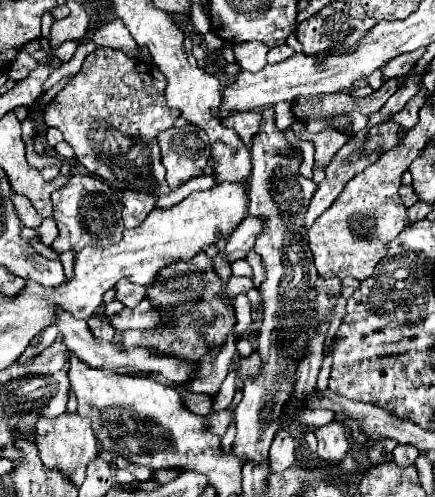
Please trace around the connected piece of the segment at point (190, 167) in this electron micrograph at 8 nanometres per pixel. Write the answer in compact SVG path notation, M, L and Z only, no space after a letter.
M194 126L174 128L162 132L158 138L162 164L166 168L166 182L174 190L182 182L200 176L204 170L204 162L208 162L210 144L202 130L194 130Z

